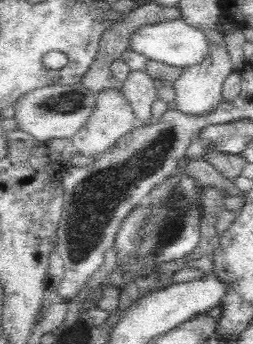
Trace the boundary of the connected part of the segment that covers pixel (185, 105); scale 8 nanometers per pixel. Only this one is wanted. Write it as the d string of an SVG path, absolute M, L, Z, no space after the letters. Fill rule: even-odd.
M209 42L208 55L200 63L182 68L180 77L173 81L172 85L176 93L175 110L185 115L196 115L197 117L214 113L216 107L222 105L223 81L232 72L232 60L230 60L226 44Z

